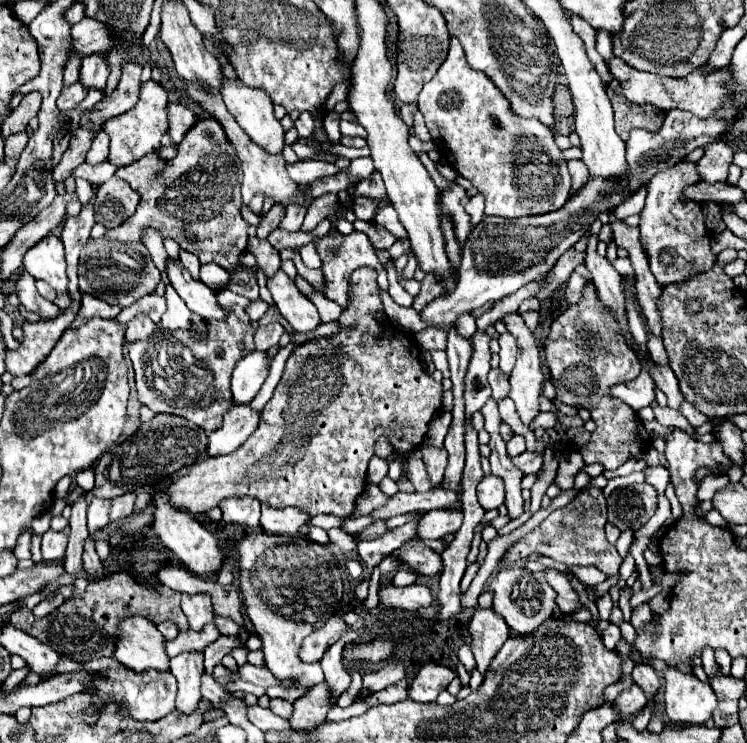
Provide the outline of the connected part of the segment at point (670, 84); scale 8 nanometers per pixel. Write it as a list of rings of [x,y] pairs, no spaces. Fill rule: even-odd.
[[[613,58],[609,62],[611,74],[621,82],[625,98],[633,104],[653,104],[663,112],[669,112],[673,108],[687,110],[695,116],[711,116],[711,112],[717,112],[721,104],[725,104],[725,84],[729,84],[729,68],[721,68],[717,72],[709,72],[703,76],[703,68],[697,68],[697,72],[691,72],[685,78],[667,78],[657,74],[647,74],[641,70],[635,70],[627,66],[621,58]]]

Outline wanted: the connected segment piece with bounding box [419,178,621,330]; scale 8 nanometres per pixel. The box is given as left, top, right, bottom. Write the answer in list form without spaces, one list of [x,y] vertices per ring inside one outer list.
[[[589,178],[589,182],[571,196],[571,200],[557,212],[541,216],[521,216],[521,218],[495,218],[485,216],[469,234],[463,246],[461,272],[457,288],[449,294],[441,294],[431,300],[421,312],[421,320],[427,326],[449,330],[461,314],[481,308],[489,300],[501,300],[503,296],[517,292],[523,284],[537,280],[541,274],[549,272],[557,258],[567,252],[575,242],[589,230],[599,212],[607,212],[621,204],[621,184]]]

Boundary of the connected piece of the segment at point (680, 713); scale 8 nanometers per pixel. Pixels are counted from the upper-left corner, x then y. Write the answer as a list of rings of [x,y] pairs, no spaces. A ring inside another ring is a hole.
[[[671,666],[663,672],[663,678],[665,708],[673,724],[697,726],[713,718],[719,702],[709,684],[703,684],[695,674],[683,674]]]

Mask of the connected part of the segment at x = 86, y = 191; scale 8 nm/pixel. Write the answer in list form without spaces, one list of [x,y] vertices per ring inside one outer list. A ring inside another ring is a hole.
[[[77,178],[77,196],[79,196],[79,202],[81,204],[87,204],[91,198],[93,198],[93,186],[87,182],[87,180],[81,180]]]

